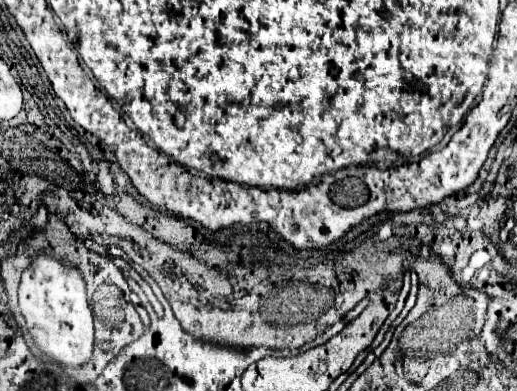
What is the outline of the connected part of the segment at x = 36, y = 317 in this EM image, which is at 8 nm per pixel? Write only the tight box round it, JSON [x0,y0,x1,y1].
[18,254,94,368]

